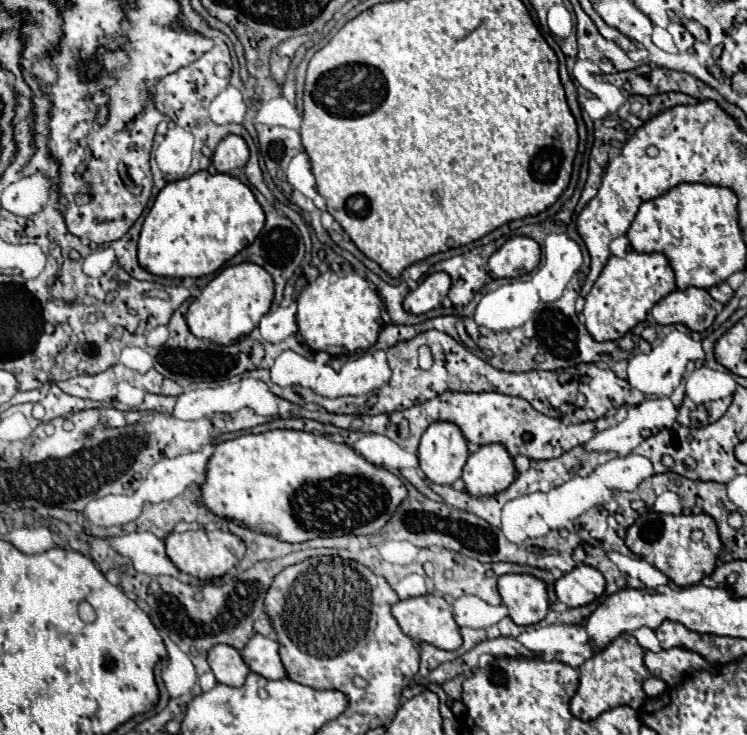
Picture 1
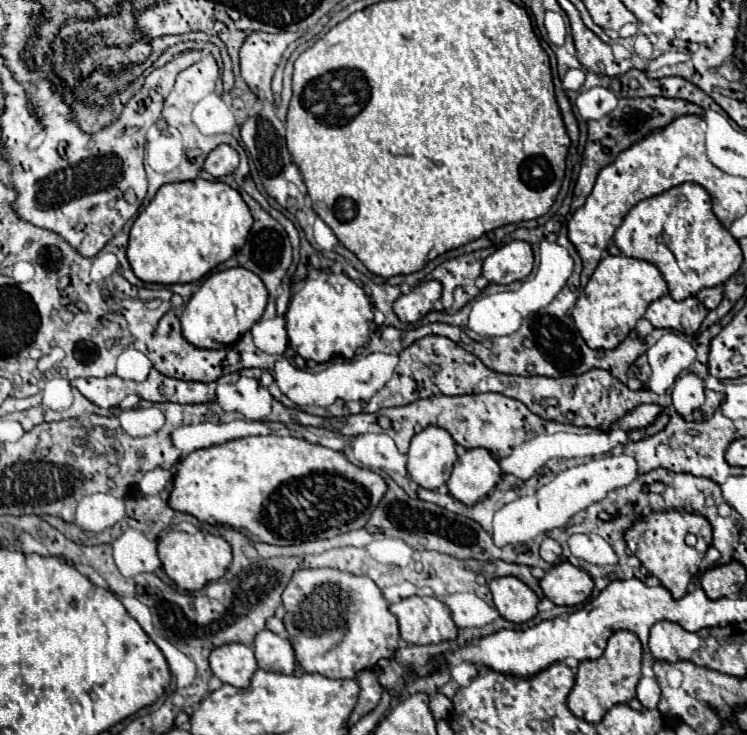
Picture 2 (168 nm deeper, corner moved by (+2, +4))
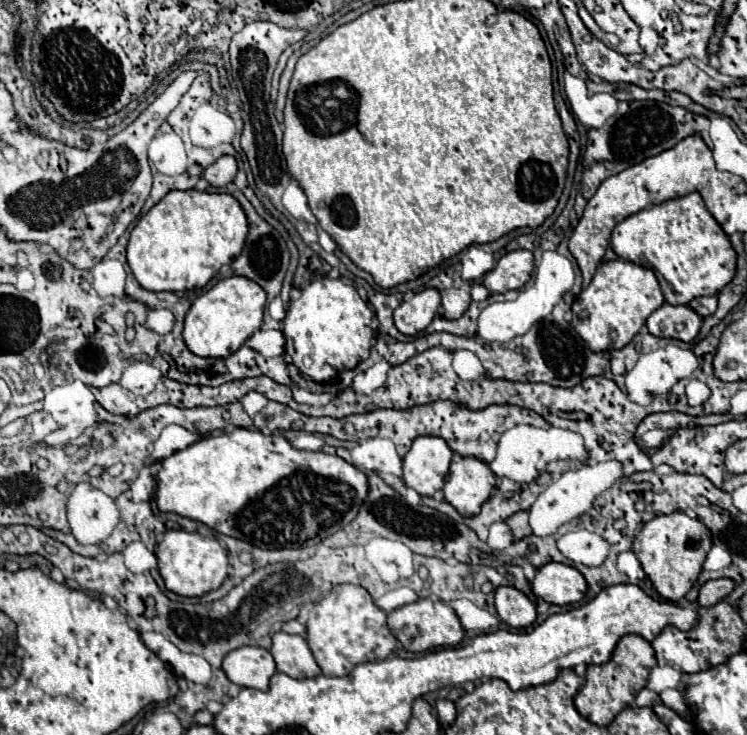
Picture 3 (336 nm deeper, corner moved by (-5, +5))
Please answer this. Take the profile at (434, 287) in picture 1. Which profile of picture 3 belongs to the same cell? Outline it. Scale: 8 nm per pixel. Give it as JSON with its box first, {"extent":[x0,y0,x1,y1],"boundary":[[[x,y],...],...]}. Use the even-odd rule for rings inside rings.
{"extent":[393,288,441,336],"boundary":[[[425,288],[417,292],[409,302],[403,302],[393,312],[393,322],[401,334],[415,336],[417,332],[423,332],[431,324],[439,304],[441,304],[441,296],[437,296],[437,290]]]}

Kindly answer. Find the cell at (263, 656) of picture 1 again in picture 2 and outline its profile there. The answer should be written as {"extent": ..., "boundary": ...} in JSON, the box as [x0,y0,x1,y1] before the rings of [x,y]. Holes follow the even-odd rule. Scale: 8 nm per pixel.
{"extent":[254,629,296,675],"boundary":[[[264,629],[254,639],[254,655],[258,661],[258,667],[264,671],[276,671],[290,675],[294,671],[296,659],[292,645],[288,639]]]}

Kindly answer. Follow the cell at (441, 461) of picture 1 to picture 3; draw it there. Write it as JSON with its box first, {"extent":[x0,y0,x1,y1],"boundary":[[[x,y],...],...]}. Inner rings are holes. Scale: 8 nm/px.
{"extent":[403,436,451,496],"boundary":[[[419,436],[403,458],[403,482],[421,496],[433,496],[443,488],[451,464],[451,448],[441,438]]]}

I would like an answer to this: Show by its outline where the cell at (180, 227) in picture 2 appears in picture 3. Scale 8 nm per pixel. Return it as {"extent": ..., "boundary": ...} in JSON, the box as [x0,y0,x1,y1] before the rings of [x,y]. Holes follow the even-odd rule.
{"extent":[127,190,247,292],"boundary":[[[173,190],[157,202],[131,230],[127,264],[149,292],[185,292],[203,288],[221,266],[231,264],[243,248],[247,218],[231,194]]]}

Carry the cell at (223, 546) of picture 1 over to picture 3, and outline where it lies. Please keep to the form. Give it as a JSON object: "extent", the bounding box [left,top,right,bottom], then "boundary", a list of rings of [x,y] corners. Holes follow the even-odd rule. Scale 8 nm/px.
{"extent":[155,530,229,598],"boundary":[[[185,530],[165,532],[163,540],[157,544],[155,556],[159,562],[159,574],[165,582],[165,588],[185,598],[203,596],[211,590],[217,590],[227,578],[229,570],[229,556],[221,548],[221,544],[215,538],[207,538],[197,532],[185,532]]]}

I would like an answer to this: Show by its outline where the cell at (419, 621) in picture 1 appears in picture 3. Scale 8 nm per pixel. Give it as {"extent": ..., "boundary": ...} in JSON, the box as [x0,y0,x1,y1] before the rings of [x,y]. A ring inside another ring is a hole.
{"extent":[387,600,465,652],"boundary":[[[417,600],[407,606],[401,606],[395,612],[387,614],[387,626],[391,628],[393,636],[403,644],[407,652],[425,652],[431,648],[441,648],[441,646],[457,646],[465,634],[461,628],[457,614],[449,604],[443,602],[433,602],[433,600]]]}

